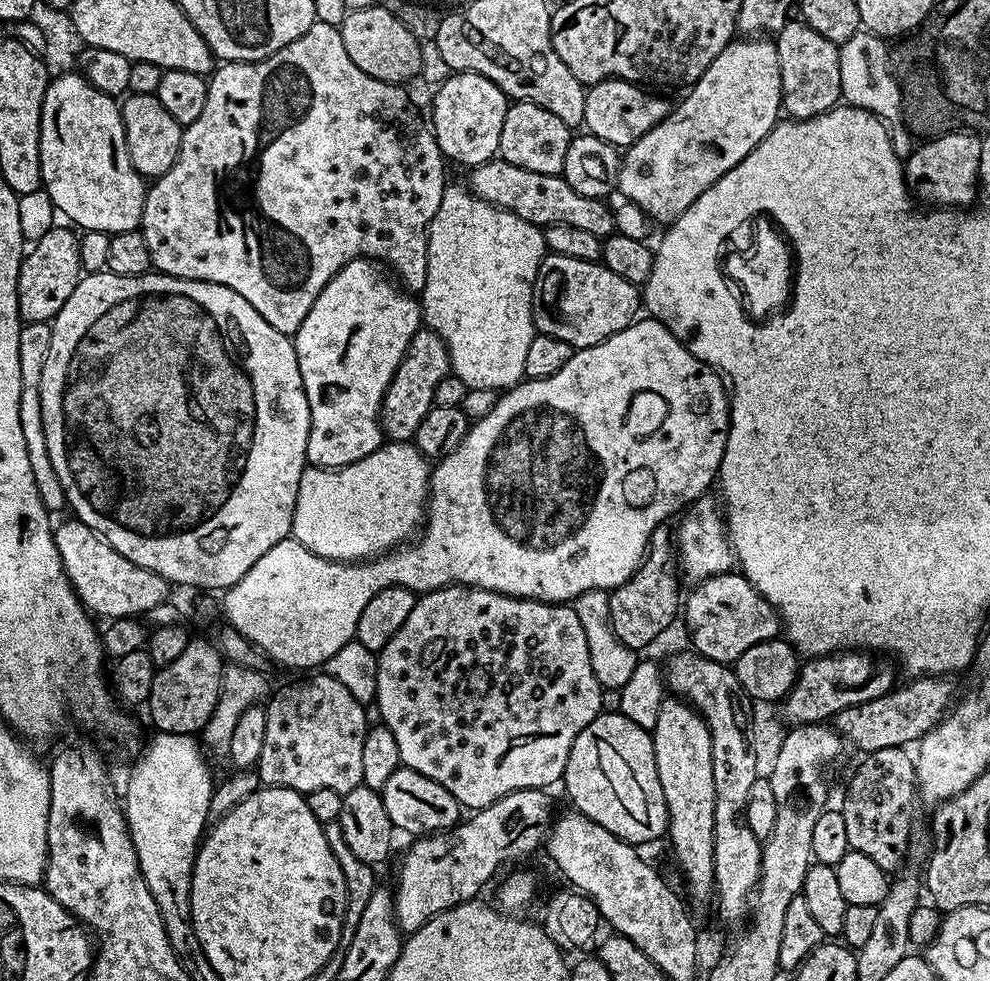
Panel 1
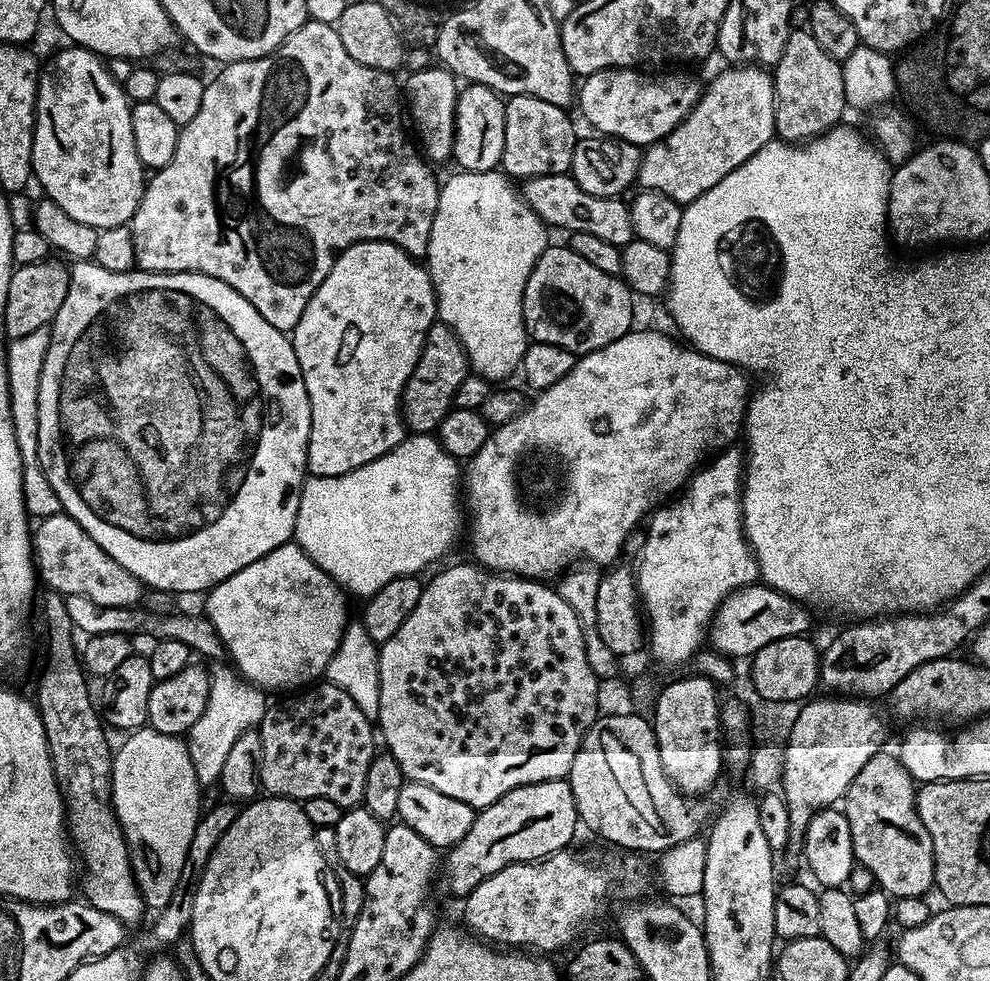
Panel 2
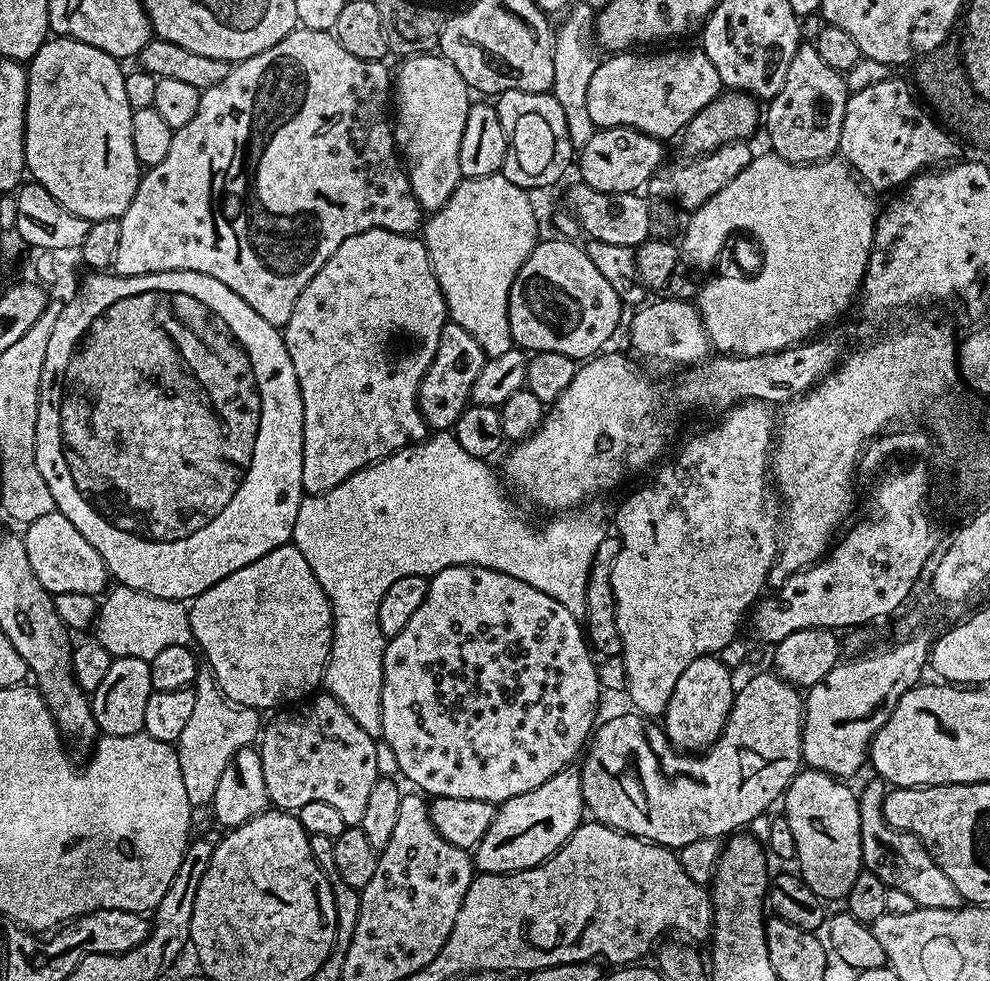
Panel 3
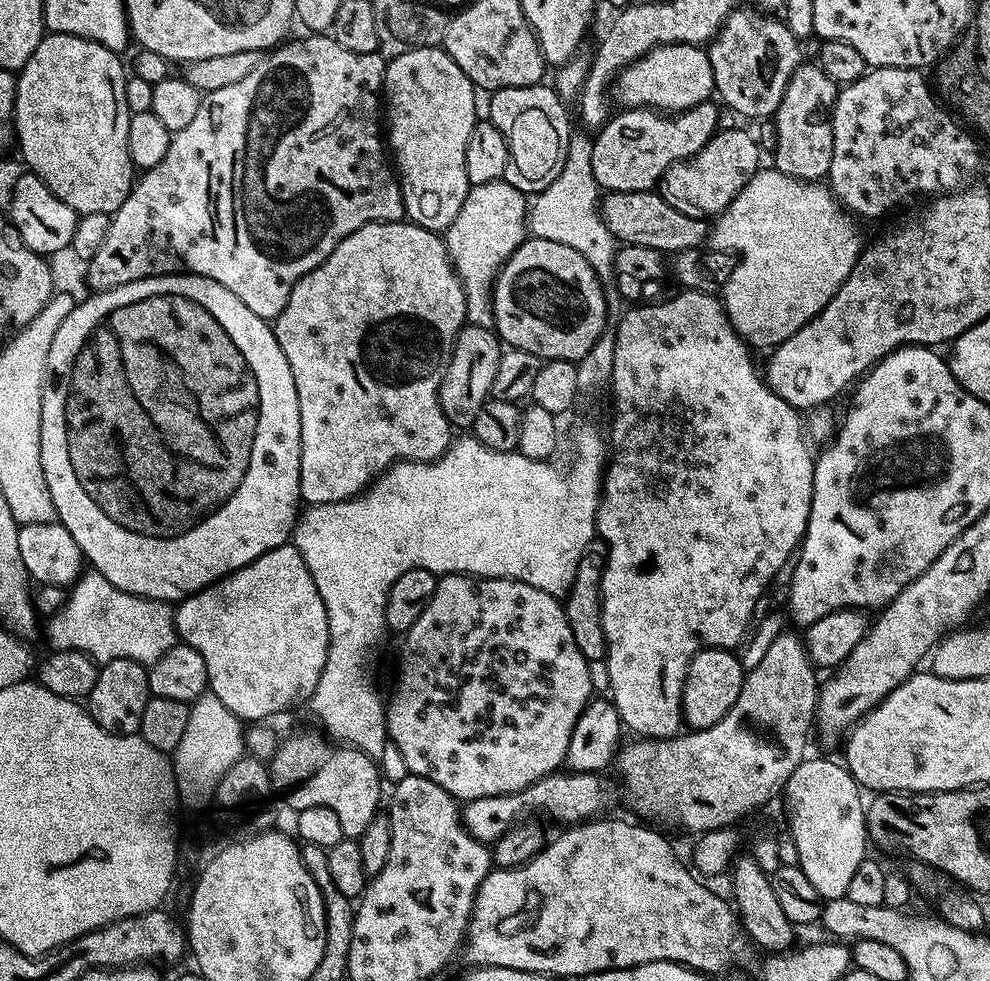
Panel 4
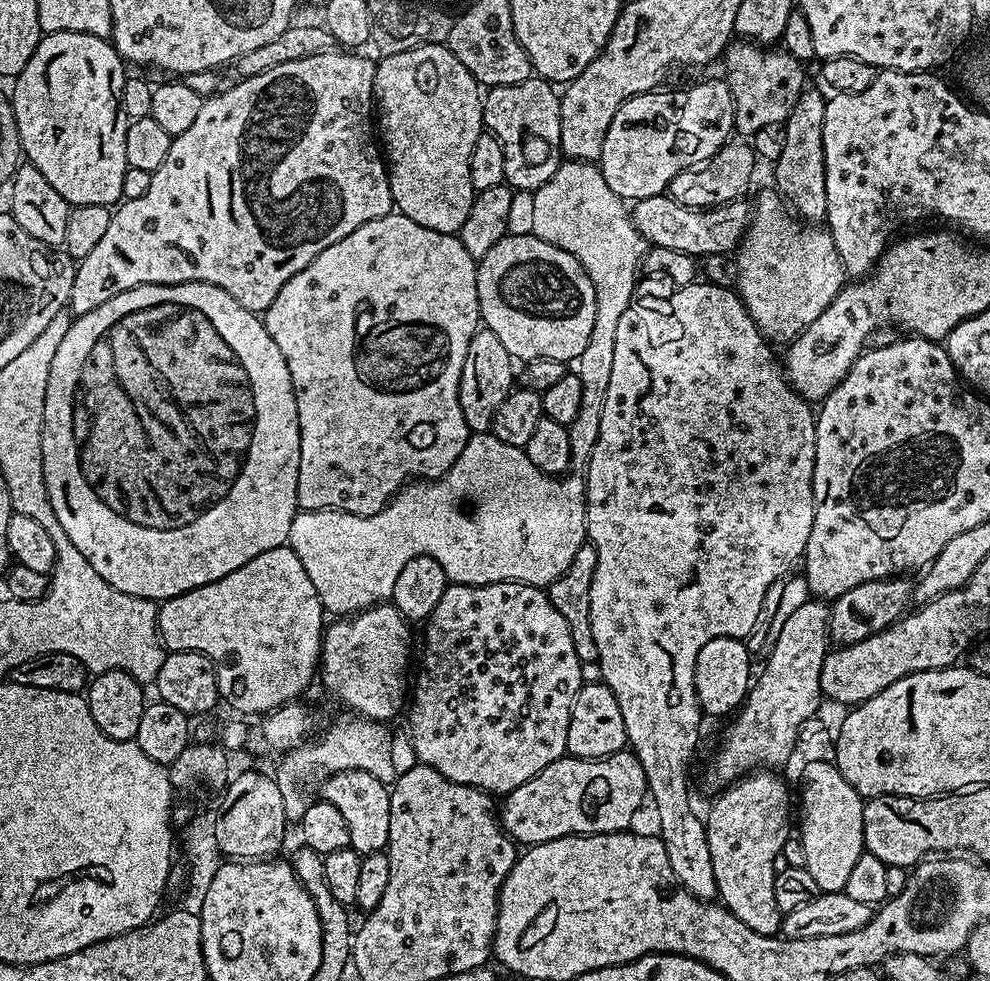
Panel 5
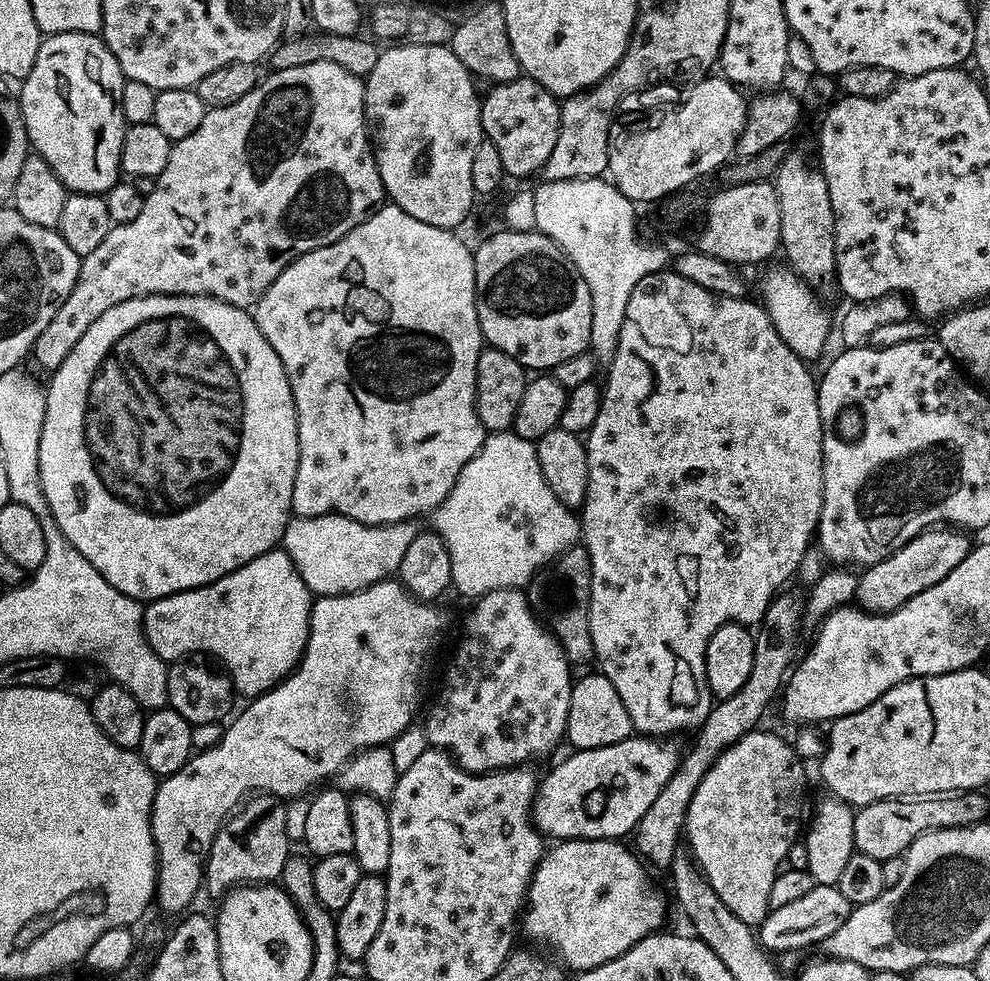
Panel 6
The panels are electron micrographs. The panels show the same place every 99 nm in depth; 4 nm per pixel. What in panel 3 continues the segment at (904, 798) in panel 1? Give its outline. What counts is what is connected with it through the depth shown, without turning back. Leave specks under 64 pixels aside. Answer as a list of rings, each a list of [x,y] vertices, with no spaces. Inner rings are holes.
[[[872,778],[872,781],[865,786],[864,789],[859,789],[858,797],[860,801],[860,814],[861,814],[861,858],[863,860],[863,867],[869,872],[878,874],[878,878],[882,878],[882,882],[887,888],[893,888],[894,890],[903,890],[904,893],[910,894],[910,898],[914,898],[914,902],[918,908],[958,908],[965,903],[962,898],[962,894],[958,894],[958,886],[954,886],[954,882],[950,882],[950,878],[946,878],[946,874],[942,874],[942,870],[934,862],[934,858],[926,850],[926,846],[921,842],[920,839],[912,832],[903,832],[898,830],[894,826],[890,826],[890,822],[886,818],[884,813],[884,798],[886,795],[886,784],[885,781],[879,778]]]

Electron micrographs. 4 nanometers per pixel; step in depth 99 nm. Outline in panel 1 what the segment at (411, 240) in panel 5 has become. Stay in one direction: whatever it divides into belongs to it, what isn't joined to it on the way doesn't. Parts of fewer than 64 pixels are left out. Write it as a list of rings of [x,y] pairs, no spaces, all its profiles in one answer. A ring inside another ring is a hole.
[[[355,260],[346,266],[342,266],[342,270],[338,270],[338,274],[334,279],[324,287],[322,294],[318,294],[314,306],[310,306],[310,314],[306,314],[306,318],[302,318],[302,326],[298,326],[298,330],[294,333],[298,370],[302,374],[302,386],[304,387],[306,402],[308,403],[308,409],[310,410],[308,464],[311,465],[311,467],[345,468],[354,462],[358,462],[362,458],[366,458],[366,454],[374,454],[374,450],[378,450],[381,444],[385,443],[386,437],[380,430],[380,407],[384,401],[386,390],[390,386],[390,382],[398,370],[398,366],[404,361],[405,354],[408,353],[410,338],[414,338],[414,334],[422,326],[421,301],[406,294],[405,289],[401,287],[399,283],[394,282],[394,280],[392,284],[391,279],[393,280],[393,277],[389,275],[379,263],[371,260]]]

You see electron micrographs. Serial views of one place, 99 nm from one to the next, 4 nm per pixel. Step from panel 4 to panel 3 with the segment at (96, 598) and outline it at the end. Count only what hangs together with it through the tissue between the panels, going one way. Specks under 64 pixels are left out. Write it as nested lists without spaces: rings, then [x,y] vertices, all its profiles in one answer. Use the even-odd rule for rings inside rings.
[[[116,586],[99,601],[94,638],[114,658],[125,656],[150,661],[154,654],[166,650],[166,646],[189,646],[193,643],[189,615],[185,601],[167,600],[133,588]]]

